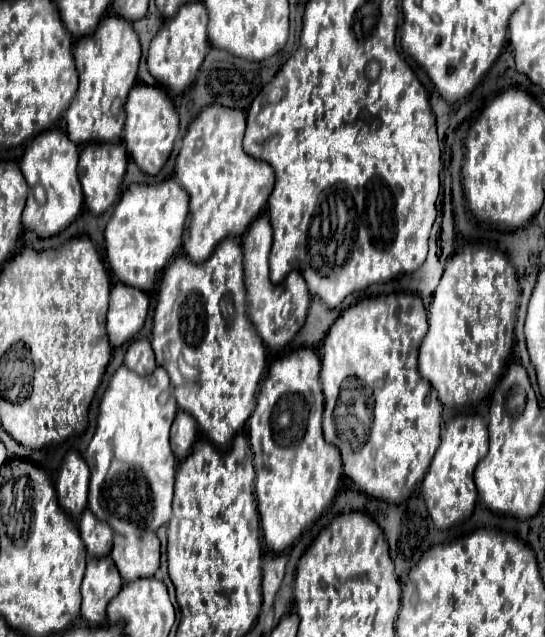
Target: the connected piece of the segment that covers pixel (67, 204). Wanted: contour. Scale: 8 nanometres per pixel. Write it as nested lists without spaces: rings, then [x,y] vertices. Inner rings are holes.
[[[61,130],[41,132],[25,146],[25,154],[21,158],[21,172],[29,186],[27,204],[21,216],[21,224],[25,230],[35,232],[39,238],[51,238],[63,232],[77,218],[83,206],[77,160],[79,146],[73,144]]]

